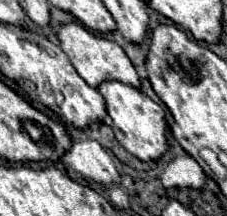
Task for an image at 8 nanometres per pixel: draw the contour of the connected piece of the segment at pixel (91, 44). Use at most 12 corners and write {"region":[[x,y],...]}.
{"region":[[79,23],[57,37],[87,85],[121,81],[139,89],[133,63],[115,41]]}

